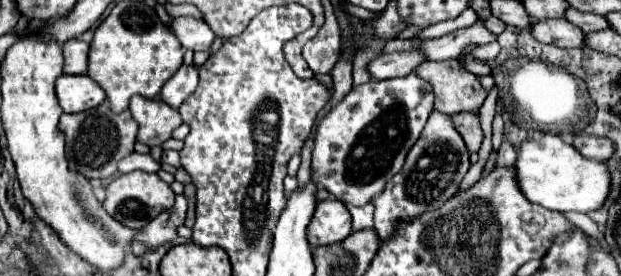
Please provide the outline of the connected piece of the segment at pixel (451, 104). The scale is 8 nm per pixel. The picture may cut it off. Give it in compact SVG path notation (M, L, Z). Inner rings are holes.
M458 59L452 61L424 61L416 67L414 75L428 81L434 89L434 109L446 115L472 111L482 107L486 91L476 75L466 71Z

